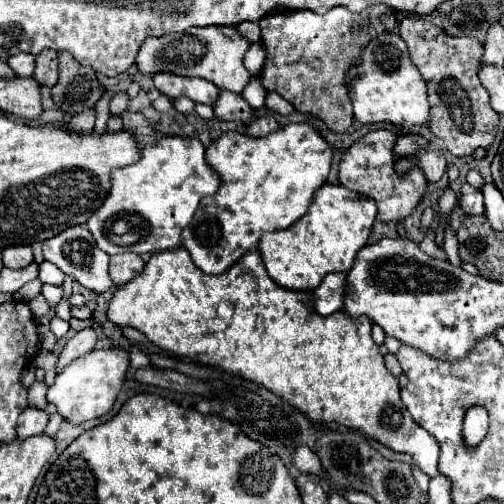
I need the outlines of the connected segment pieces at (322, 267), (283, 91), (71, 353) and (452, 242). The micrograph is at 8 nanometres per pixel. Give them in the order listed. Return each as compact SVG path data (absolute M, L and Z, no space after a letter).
M322 185L304 217L284 231L264 233L258 249L268 275L282 287L294 291L314 291L324 275L348 273L356 253L368 243L376 219L376 203L356 197L342 185Z
M336 7L330 9L324 15L316 15L312 11L280 11L280 13L268 13L264 21L260 21L262 29L262 45L266 51L266 61L262 65L262 71L258 79L262 81L262 87L268 93L282 95L288 103L294 105L294 109L302 115L312 115L326 123L328 129L336 133L344 133L352 125L352 101L348 93L348 71L360 61L362 47L370 43L376 33L350 33L350 11Z
M84 329L80 333L76 333L64 347L64 351L58 357L58 367L56 373L60 373L72 359L86 355L88 351L92 351L96 345L96 331L94 329Z
M450 225L446 227L446 239L444 239L444 251L446 251L446 257L452 265L456 267L462 267L462 261L460 261L460 255L458 255L458 245L456 245L456 235L454 231L450 229Z

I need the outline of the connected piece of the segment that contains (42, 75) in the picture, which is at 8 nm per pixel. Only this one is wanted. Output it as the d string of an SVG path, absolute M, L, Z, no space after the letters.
M44 51L36 57L34 77L40 85L54 87L58 83L58 57L52 51Z

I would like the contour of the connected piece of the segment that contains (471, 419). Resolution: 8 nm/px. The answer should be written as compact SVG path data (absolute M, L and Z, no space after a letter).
M472 407L466 411L462 437L468 447L476 447L488 433L488 413L484 407Z

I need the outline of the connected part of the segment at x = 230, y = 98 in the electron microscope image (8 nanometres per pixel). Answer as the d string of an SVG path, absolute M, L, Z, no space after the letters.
M220 91L220 101L216 101L214 111L222 121L250 123L254 119L254 109L248 105L248 101L232 91Z

